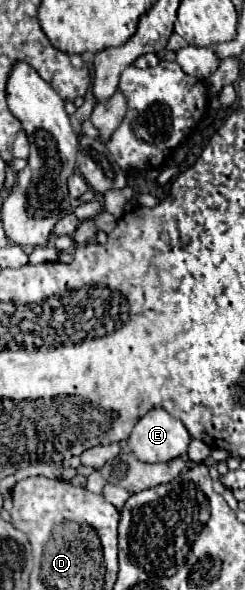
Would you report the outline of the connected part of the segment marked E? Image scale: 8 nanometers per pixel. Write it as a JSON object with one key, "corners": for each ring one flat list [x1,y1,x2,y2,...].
{"corners":[[151,409,131,431,129,449,143,463,171,461,187,455,191,435,185,425,165,409]]}

